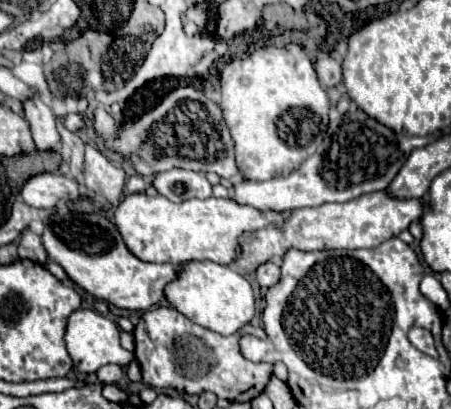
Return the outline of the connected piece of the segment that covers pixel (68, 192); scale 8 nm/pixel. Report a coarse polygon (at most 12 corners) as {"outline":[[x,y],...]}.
{"outline":[[61,173],[33,175],[21,199],[39,209],[77,199],[79,187]]}

